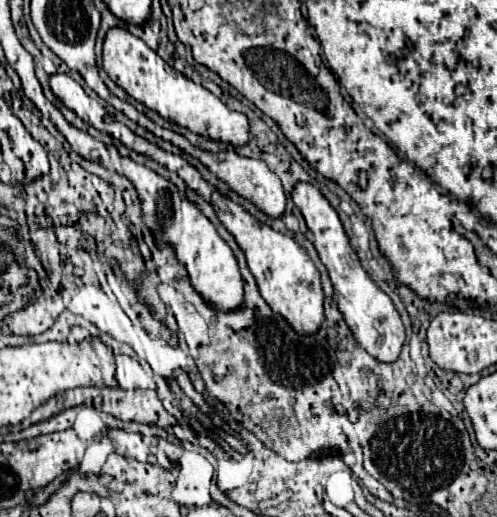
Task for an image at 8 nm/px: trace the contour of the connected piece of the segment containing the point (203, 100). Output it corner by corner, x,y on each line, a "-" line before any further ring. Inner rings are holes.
114,26
114,30
108,30
104,38
104,70
134,100
156,110
162,118
178,122
178,126
184,126
212,140
230,142
234,146
248,142
248,118
244,114
228,110
228,106
218,96
186,78
182,72
176,72
152,48
148,48
146,42
128,30
122,30
118,26

